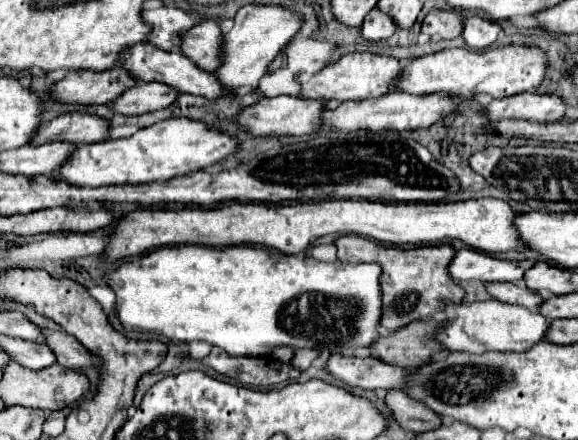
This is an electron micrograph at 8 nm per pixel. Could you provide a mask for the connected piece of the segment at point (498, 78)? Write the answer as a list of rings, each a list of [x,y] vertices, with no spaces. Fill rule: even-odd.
[[[504,46],[496,50],[468,50],[450,48],[436,54],[428,54],[408,62],[398,88],[410,94],[432,94],[448,92],[456,98],[474,98],[476,94],[490,94],[492,98],[506,98],[520,92],[536,90],[548,70],[548,56],[536,46]]]

